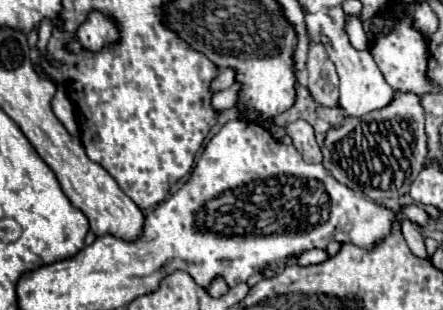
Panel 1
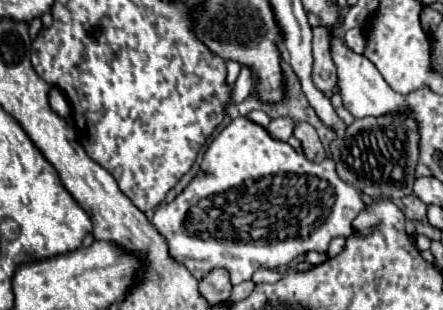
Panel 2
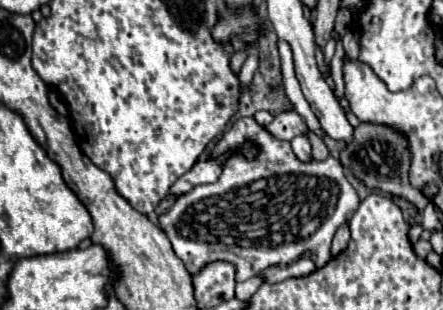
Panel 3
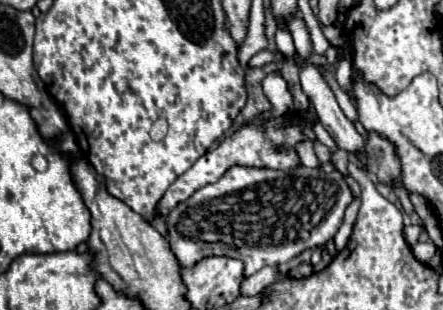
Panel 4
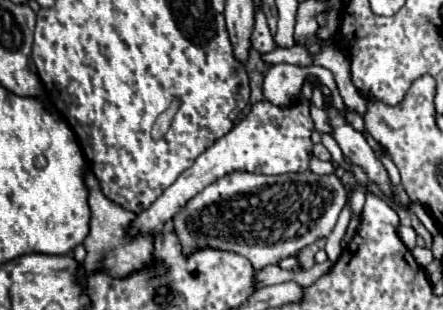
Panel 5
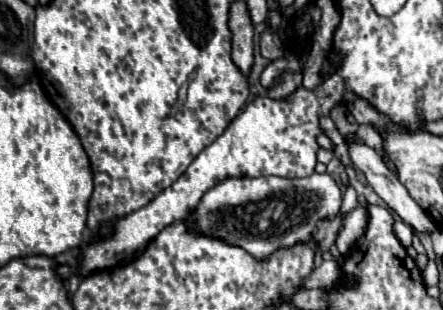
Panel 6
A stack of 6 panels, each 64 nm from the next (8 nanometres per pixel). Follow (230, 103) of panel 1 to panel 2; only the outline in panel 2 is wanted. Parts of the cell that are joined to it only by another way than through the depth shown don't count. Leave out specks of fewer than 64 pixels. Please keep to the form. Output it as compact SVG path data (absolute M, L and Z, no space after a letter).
M244 66L232 90L232 102L242 102L250 92L252 92L252 72L248 66Z

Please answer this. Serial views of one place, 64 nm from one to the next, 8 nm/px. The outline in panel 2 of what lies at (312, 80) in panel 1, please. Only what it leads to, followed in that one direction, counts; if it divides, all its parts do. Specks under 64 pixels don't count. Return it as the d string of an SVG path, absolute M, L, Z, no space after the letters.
M314 28L314 84L332 96L332 86L336 84L336 66L330 58L330 28Z

